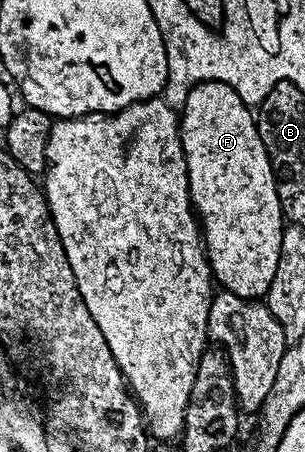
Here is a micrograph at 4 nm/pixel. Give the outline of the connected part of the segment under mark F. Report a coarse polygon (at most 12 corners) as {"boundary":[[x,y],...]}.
{"boundary":[[188,90],[180,137],[215,283],[267,297],[286,221],[253,109]]}

